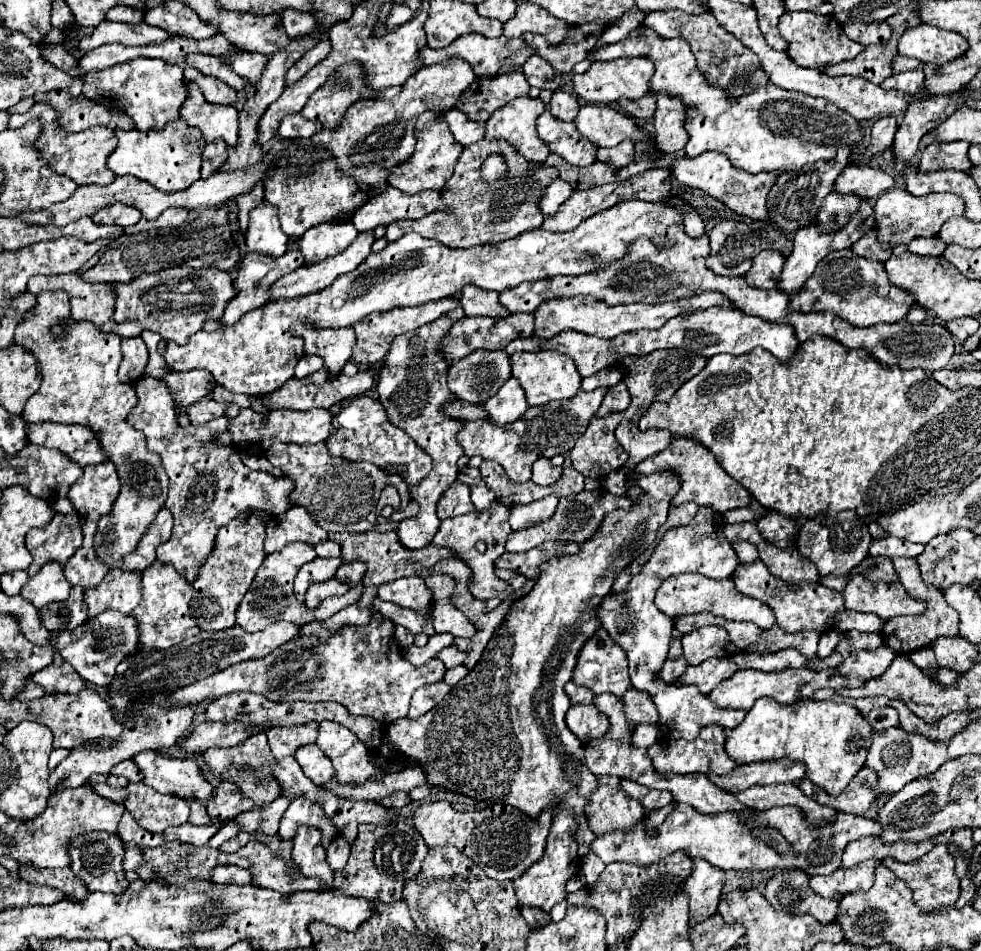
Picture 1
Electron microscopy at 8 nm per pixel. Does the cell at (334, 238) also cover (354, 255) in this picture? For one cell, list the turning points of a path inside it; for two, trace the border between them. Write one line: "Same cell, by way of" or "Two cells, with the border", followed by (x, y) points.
Two cells, with the border (303, 266), (315, 265), (320, 263), (320, 261), (340, 255), (354, 242), (359, 232)

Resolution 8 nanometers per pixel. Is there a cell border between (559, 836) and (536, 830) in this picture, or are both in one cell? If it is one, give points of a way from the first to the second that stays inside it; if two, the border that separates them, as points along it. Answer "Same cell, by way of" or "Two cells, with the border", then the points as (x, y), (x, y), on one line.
Two cells, with the border (512, 880), (523, 875), (544, 856), (546, 839), (552, 826), (554, 811)

